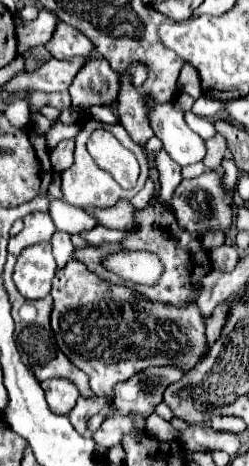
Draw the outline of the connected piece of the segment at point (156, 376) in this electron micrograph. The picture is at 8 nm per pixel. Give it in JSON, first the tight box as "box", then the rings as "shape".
{"box":[113,365,185,417],"shape":[[[175,365],[149,367],[145,371],[139,371],[115,387],[113,405],[123,415],[143,413],[145,417],[149,417],[153,409],[163,401],[167,385],[179,381],[183,375],[185,371]]]}

